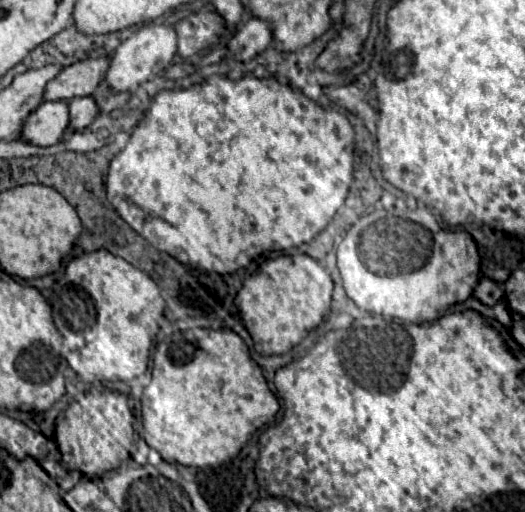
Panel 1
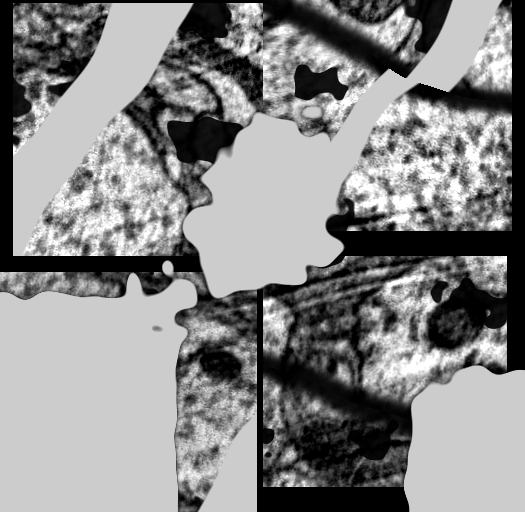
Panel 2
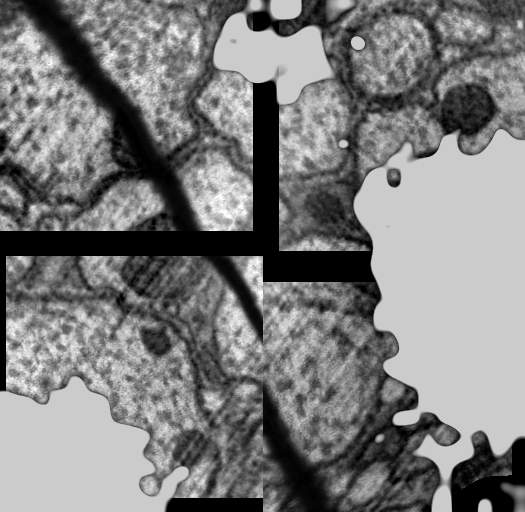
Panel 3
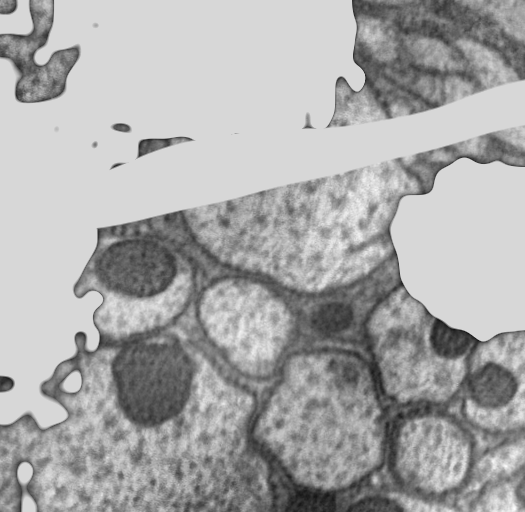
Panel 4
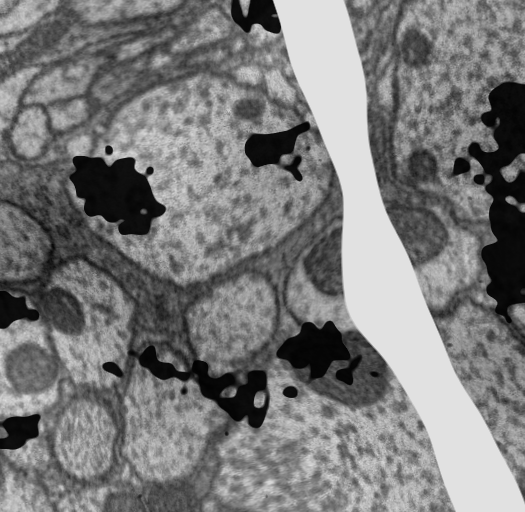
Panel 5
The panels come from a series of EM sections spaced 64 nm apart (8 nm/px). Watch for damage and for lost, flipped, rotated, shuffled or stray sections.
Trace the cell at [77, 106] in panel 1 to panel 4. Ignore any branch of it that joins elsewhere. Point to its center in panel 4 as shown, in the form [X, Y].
[428, 86]

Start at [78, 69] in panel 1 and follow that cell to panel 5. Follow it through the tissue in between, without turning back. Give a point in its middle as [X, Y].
[65, 82]

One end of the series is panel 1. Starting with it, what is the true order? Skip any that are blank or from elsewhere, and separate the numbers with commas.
1, 4, 3, 5, 2

